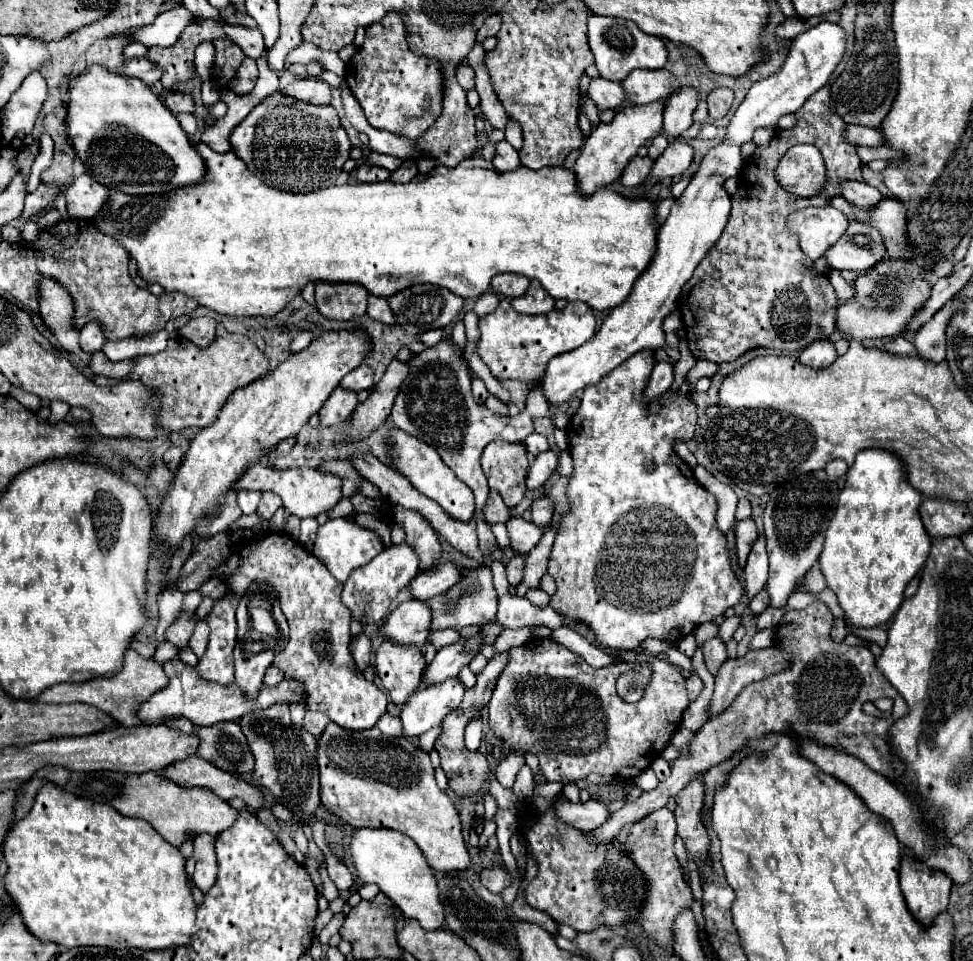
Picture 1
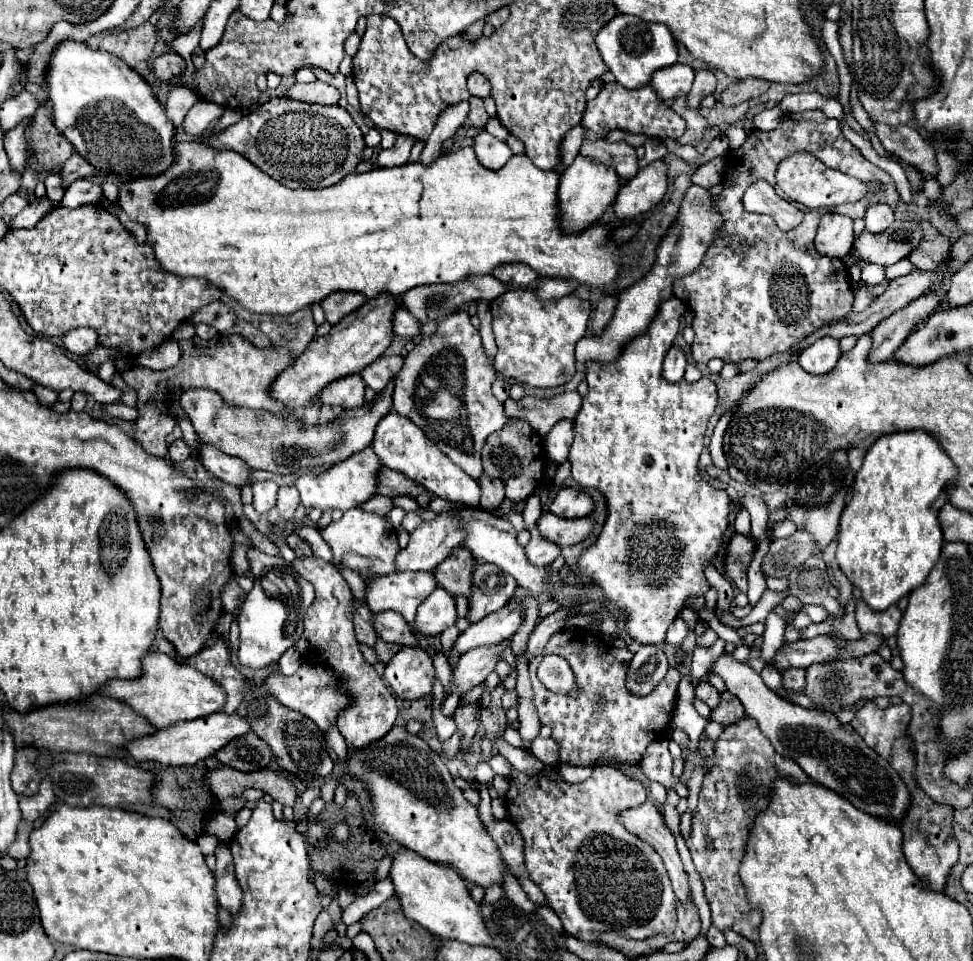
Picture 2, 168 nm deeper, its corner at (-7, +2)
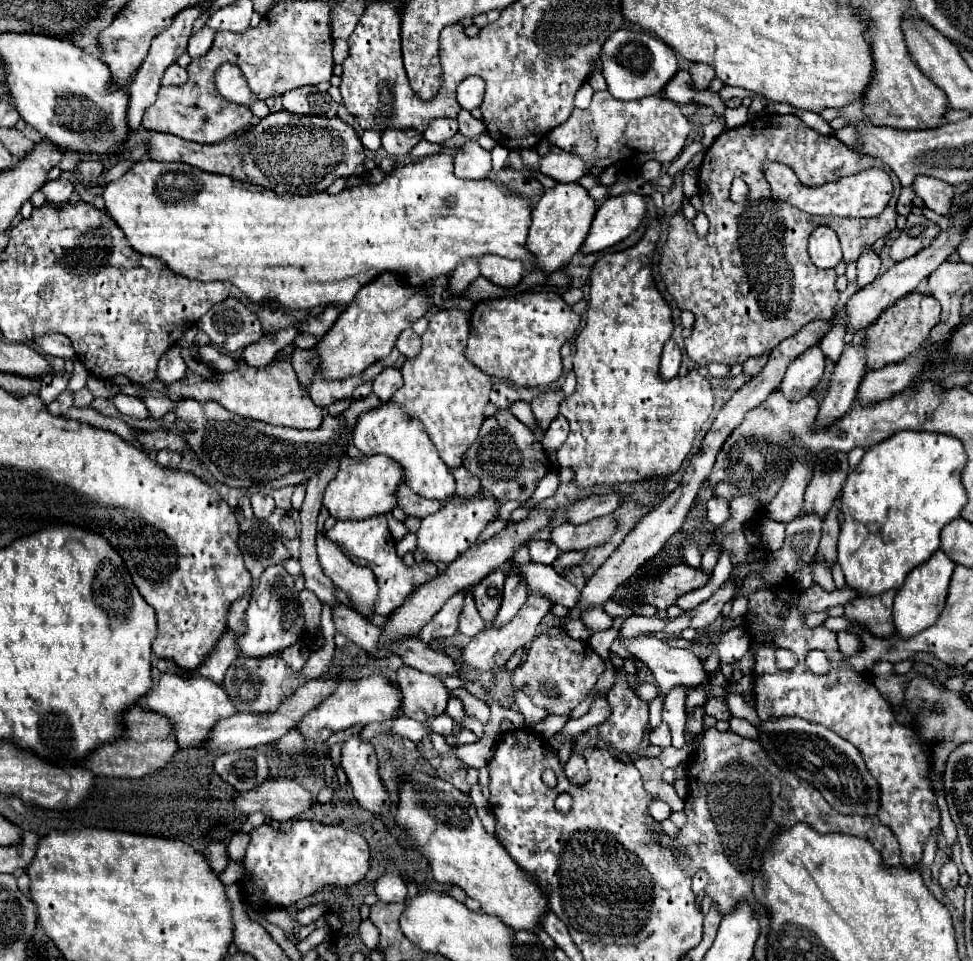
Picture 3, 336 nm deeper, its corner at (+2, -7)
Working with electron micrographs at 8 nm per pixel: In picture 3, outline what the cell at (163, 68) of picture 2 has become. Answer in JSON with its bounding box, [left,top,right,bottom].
[163,64,187,86]

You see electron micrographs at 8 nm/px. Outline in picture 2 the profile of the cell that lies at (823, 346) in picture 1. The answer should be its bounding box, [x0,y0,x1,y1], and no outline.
[798,337,840,375]

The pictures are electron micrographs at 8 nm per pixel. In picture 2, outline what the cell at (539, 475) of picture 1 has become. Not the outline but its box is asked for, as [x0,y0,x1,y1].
[546,419,574,463]

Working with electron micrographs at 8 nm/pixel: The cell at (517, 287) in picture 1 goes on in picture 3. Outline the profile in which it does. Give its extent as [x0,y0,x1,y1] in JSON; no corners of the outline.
[479,254,523,286]

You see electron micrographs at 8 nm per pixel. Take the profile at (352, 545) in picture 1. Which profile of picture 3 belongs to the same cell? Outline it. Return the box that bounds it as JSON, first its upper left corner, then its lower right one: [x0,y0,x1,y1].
[325,516,437,614]

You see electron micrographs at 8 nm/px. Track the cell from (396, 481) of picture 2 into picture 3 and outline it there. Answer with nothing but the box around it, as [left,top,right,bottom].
[397,484,439,518]

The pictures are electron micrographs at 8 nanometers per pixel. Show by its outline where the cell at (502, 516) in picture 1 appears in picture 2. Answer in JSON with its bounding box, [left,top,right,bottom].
[480,473,506,511]

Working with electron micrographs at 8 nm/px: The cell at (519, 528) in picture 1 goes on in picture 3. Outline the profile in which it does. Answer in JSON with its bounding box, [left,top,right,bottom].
[551,514,617,552]

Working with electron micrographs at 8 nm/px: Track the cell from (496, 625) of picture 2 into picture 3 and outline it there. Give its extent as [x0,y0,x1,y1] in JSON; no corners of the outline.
[491,568,529,626]

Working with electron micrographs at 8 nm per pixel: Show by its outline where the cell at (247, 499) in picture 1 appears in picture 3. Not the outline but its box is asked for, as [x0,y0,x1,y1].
[251,494,275,520]

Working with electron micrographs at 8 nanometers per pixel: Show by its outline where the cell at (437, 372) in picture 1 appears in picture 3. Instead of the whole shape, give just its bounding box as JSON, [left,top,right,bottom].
[393,308,491,468]

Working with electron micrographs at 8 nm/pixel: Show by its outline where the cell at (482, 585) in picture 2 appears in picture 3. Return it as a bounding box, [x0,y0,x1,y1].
[473,570,505,624]

